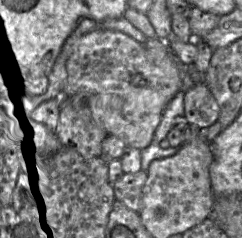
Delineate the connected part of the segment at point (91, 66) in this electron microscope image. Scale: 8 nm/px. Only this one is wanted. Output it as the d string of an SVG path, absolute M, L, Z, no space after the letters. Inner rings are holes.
M95 29L79 40L66 63L67 82L65 91L70 97L74 92L87 94L87 105L94 121L107 133L125 141L129 147L143 150L155 135L165 108L181 89L185 91L197 76L194 69L184 72L175 54L168 49L148 49L128 34L109 29Z

